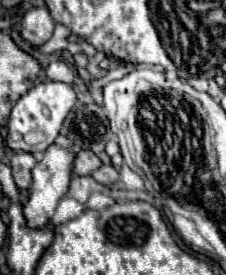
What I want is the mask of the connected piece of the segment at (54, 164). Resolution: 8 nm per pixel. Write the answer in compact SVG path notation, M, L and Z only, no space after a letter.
M52 144L52 146L44 152L44 158L34 166L34 170L32 170L30 194L28 194L28 200L22 204L22 214L24 214L24 218L26 218L28 228L32 228L32 230L44 230L44 228L48 226L48 222L52 220L54 210L56 210L56 206L58 206L58 200L66 194L68 184L70 184L72 158L74 158L74 152Z

